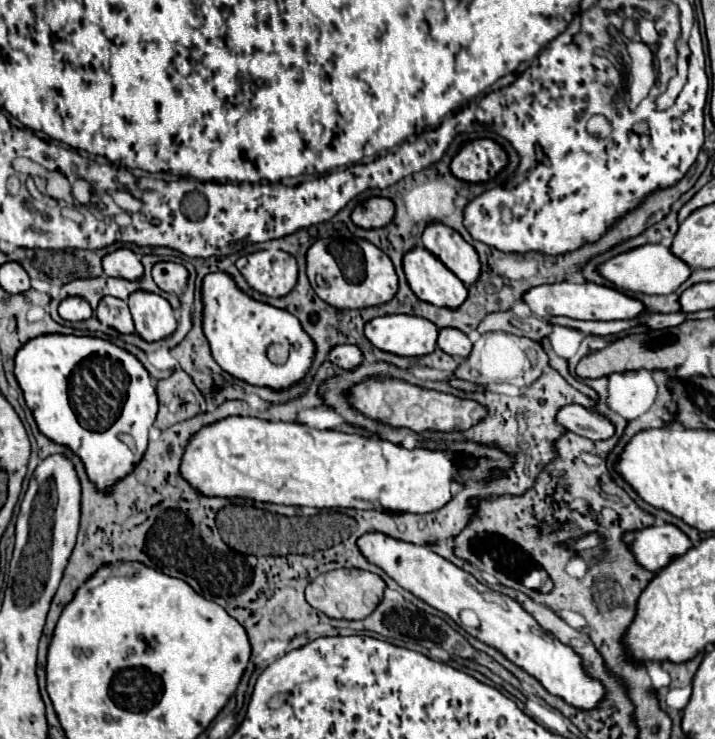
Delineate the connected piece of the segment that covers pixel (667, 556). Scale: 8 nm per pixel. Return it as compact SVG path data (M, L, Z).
M673 524L647 526L639 532L623 534L623 542L633 552L637 564L649 572L659 572L675 556L691 548L691 540Z

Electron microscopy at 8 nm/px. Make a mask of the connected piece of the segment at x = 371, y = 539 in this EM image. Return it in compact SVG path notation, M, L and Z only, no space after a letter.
M367 532L359 536L357 548L371 564L385 570L387 576L391 576L401 588L409 590L413 596L427 602L429 606L445 612L457 624L461 624L459 614L463 610L473 610L479 618L479 626L469 628L467 632L479 638L481 642L497 648L505 658L509 658L519 668L535 676L545 686L547 692L561 696L567 704L591 710L605 696L605 688L583 672L581 658L569 646L561 644L555 636L545 632L535 622L535 618L527 614L513 598L499 594L489 586L477 582L471 574L457 568L455 564L441 558L439 554L435 554L429 546L407 544L383 532Z

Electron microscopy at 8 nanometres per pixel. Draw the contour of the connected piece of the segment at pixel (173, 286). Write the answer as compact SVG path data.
M157 262L151 270L151 276L155 280L155 284L163 290L163 292L171 292L181 296L185 286L187 286L187 270L181 264L175 262Z

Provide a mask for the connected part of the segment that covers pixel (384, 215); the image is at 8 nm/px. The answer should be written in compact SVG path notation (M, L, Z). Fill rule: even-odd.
M373 196L353 208L351 220L361 228L381 228L391 222L393 214L395 214L395 206L389 198Z

